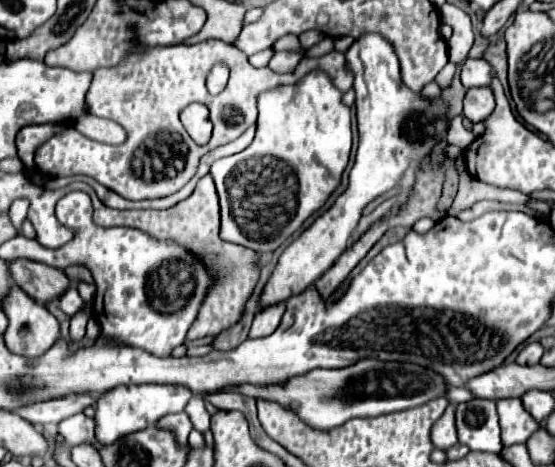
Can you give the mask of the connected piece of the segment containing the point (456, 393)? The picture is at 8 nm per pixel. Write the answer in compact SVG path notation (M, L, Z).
M450 386L447 390L449 402L460 404L474 399L474 396L466 388Z

